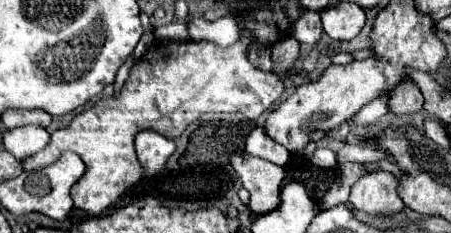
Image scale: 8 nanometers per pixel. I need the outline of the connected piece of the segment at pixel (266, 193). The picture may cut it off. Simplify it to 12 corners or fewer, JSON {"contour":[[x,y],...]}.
{"contour":[[237,152],[231,156],[249,210],[263,214],[279,206],[285,169]]}

